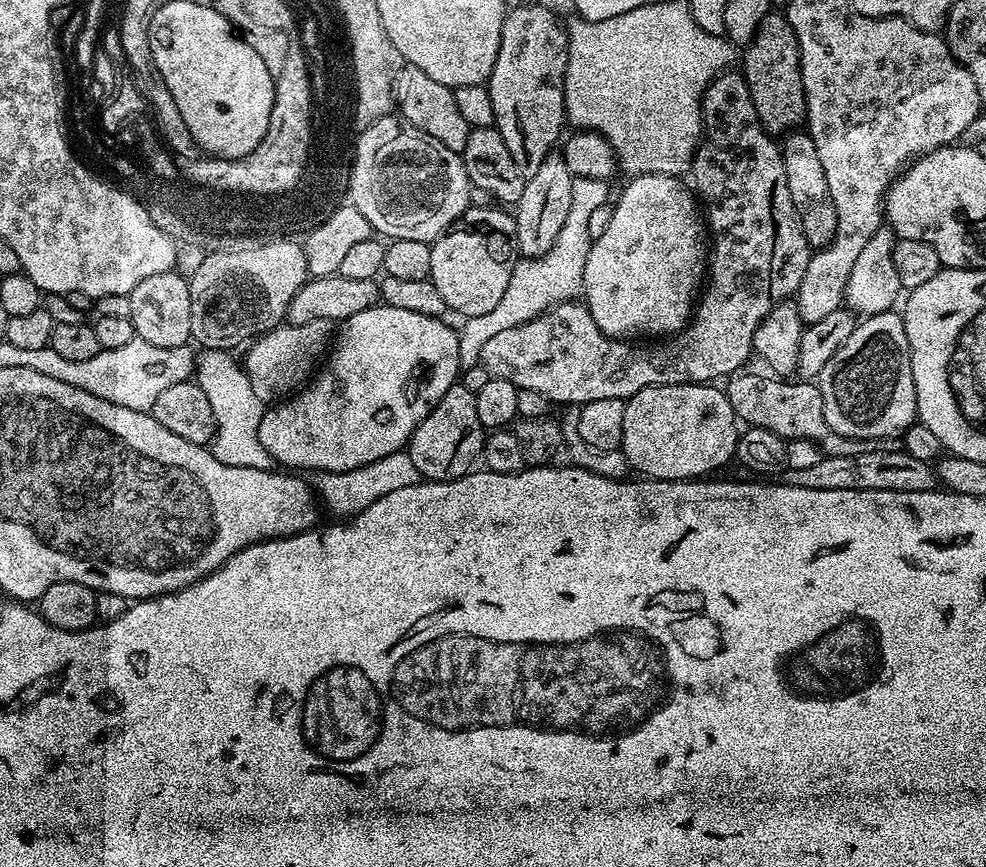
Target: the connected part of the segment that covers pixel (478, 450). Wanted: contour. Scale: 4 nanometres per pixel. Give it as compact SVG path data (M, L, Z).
M463 382L452 384L450 390L442 394L438 406L434 406L434 410L430 410L430 414L426 414L426 418L422 418L422 422L414 430L407 442L406 451L410 454L410 462L414 462L414 467L424 480L457 480L477 467L484 450L486 430L482 422L478 422L478 410L474 407L475 397L476 393L466 390Z

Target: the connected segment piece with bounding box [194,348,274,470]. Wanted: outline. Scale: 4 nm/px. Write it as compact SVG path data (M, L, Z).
M206 348L197 355L194 369L194 383L200 387L202 394L206 394L206 399L210 401L210 410L214 414L216 423L216 435L210 441L210 451L218 462L226 462L226 466L246 466L247 468L271 469L274 461L266 446L258 438L258 422L262 418L265 405L261 398L251 388L251 383L244 370L241 361L235 360L231 351L222 348Z

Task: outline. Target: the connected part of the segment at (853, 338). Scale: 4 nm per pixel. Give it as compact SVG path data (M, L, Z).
M889 310L861 319L853 333L838 346L834 356L822 367L818 387L822 394L822 406L826 410L826 422L830 422L831 428L838 430L838 434L844 438L884 442L887 436L899 437L911 424L917 423L910 342L906 338L903 315L899 311Z

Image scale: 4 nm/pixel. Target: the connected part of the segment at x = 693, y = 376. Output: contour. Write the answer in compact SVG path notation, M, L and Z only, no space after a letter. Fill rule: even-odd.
M725 70L715 76L708 83L704 92L704 99L700 101L700 119L702 121L702 135L696 152L692 155L692 167L690 169L691 183L696 183L695 191L699 199L708 203L706 208L706 224L710 229L710 259L706 269L706 283L702 288L702 295L695 305L694 311L687 324L675 333L671 338L661 339L659 342L629 342L627 340L616 340L608 336L598 328L598 322L590 314L587 304L576 300L565 300L563 304L556 304L553 308L536 316L530 322L522 322L518 326L510 326L510 330L498 330L494 338L488 339L486 346L480 351L480 367L487 370L489 377L502 378L506 382L514 382L516 388L526 390L538 390L542 398L546 398L553 405L568 404L564 406L579 406L598 402L598 398L618 398L627 402L631 396L638 394L638 390L646 390L650 386L662 386L663 384L707 384L716 382L721 378L727 378L739 373L740 368L748 360L748 355L753 355L754 332L771 311L773 304L795 297L798 286L802 282L802 274L806 274L806 266L810 262L813 249L806 242L806 234L802 234L802 226L798 214L794 210L794 202L790 198L790 186L786 186L786 166L784 165L784 154L779 143L774 141L773 133L766 131L758 118L758 110L754 110L754 102L750 98L750 90L746 86L743 75L739 71Z

